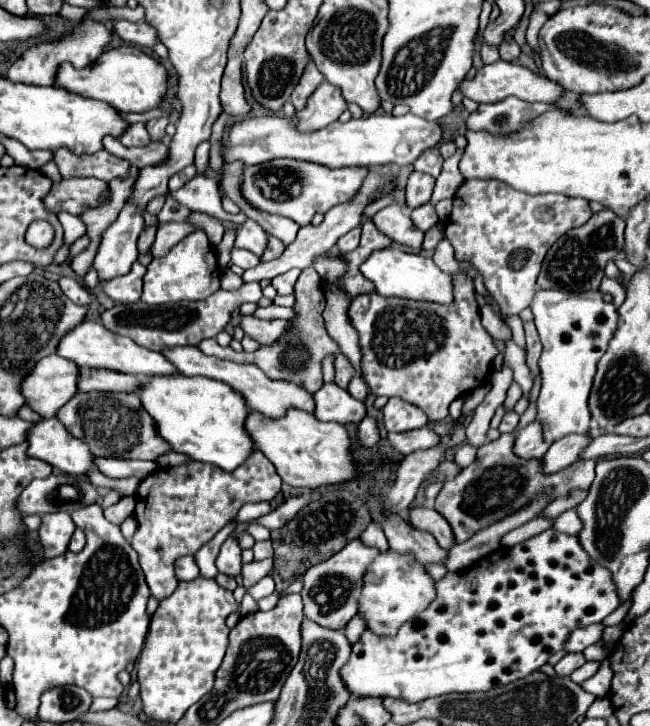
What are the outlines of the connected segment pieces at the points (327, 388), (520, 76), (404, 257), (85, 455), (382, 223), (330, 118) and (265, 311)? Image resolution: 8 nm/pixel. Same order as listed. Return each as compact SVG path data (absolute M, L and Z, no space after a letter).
M325 384L313 394L315 398L315 418L321 422L361 422L365 416L365 404L355 400L347 390L337 384Z
M497 60L489 66L481 66L477 70L477 74L473 78L463 78L459 82L459 92L463 94L463 98L469 98L477 104L489 104L489 102L499 102L507 96L515 96L519 100L525 100L525 102L555 102L563 88L555 82L549 82L549 78L545 76L537 76L533 74L531 70L519 66L519 64L513 64L513 62L505 62L505 60Z
M387 246L375 250L361 266L361 274L375 284L375 292L379 296L397 296L409 300L429 300L429 302L445 302L453 300L451 276L435 266L431 258L425 258L415 252L403 252L397 246Z
M41 418L27 432L27 454L49 462L65 474L85 474L93 468L87 444L71 436L57 418Z
M391 204L383 210L379 210L373 216L375 226L387 234L393 242L399 242L403 246L409 246L413 250L419 250L423 244L423 232L411 222L407 210L399 204Z
M321 82L321 86L307 100L305 110L301 112L303 122L299 130L319 130L335 122L347 110L347 102L339 88L329 82Z
M273 304L273 306L267 306L267 308L257 308L255 316L259 316L259 318L285 318L287 320L287 318L293 316L293 310Z

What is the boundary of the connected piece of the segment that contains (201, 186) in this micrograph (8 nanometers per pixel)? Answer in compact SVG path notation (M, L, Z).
M195 176L183 188L171 192L171 196L193 212L203 212L203 214L215 216L219 220L242 225L247 220L247 216L242 212L235 215L225 212L221 208L221 198L217 187L218 184L213 178Z

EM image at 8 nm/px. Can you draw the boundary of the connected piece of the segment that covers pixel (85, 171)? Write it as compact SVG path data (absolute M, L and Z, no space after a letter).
M57 150L55 164L63 178L87 178L95 176L99 180L111 182L113 178L129 178L131 164L122 158L109 154L107 150L99 150L95 154L73 154L71 150Z

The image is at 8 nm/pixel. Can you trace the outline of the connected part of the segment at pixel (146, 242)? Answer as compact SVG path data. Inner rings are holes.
M157 226L145 228L145 232L139 236L139 252L141 254L151 254L151 246L153 246L153 240L155 240L155 230L157 230Z

